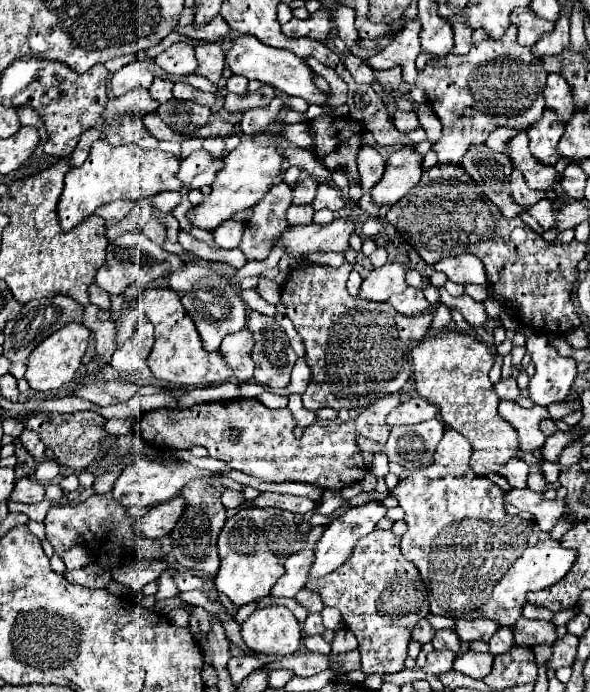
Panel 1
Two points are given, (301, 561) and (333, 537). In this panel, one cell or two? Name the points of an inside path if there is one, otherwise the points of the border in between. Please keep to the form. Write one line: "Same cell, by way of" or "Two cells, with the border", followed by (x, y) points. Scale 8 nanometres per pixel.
Two cells, with the border (308, 580), (312, 564), (315, 560), (317, 543), (320, 541), (320, 538), (322, 537), (324, 530), (327, 530), (327, 525)

